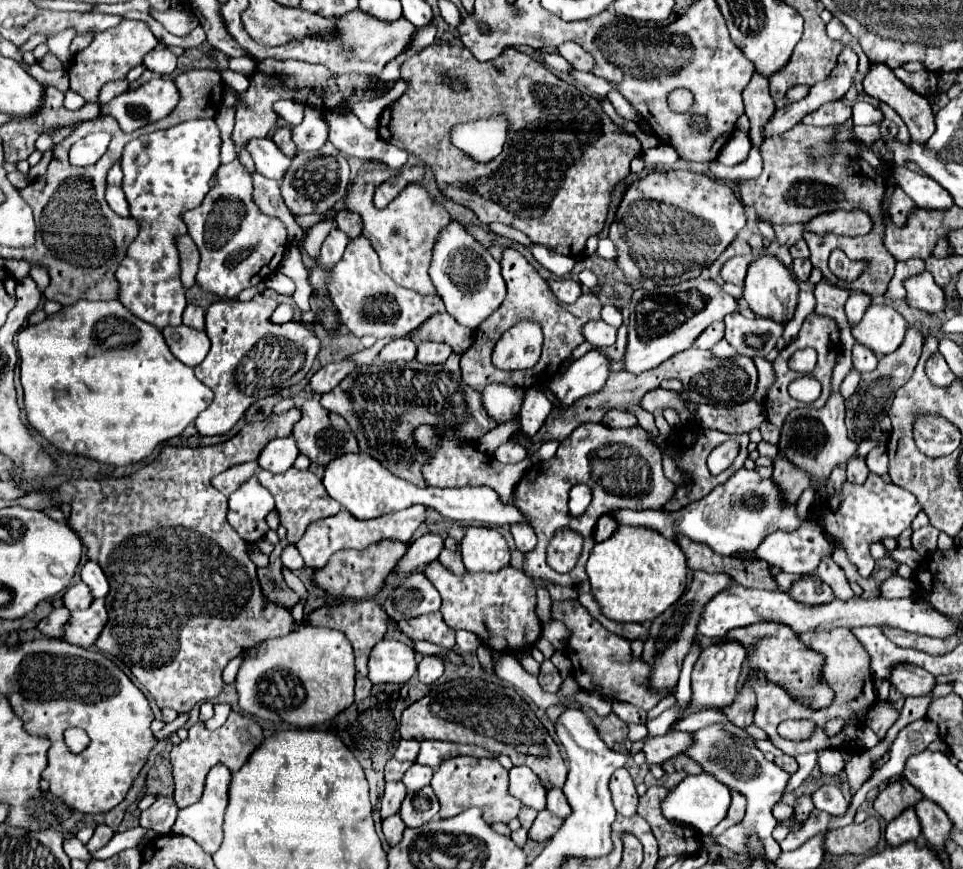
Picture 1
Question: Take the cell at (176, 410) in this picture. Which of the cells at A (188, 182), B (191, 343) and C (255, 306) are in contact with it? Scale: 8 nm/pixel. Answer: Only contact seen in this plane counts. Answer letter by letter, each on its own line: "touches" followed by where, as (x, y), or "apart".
A: touches (138, 316)
B: touches (172, 352)
C: touches (205, 386)

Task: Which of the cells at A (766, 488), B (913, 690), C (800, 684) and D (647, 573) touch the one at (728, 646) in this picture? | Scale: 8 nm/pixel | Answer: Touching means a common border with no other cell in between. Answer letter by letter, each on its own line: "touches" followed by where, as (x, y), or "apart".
A: apart
B: apart
C: touches (740, 643)
D: apart

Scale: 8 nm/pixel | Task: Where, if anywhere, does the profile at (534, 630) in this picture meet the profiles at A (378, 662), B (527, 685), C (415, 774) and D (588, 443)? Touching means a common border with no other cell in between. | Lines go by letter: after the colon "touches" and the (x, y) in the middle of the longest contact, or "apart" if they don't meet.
A: apart
B: touches (509, 653)
C: apart
D: touches (527, 575)

